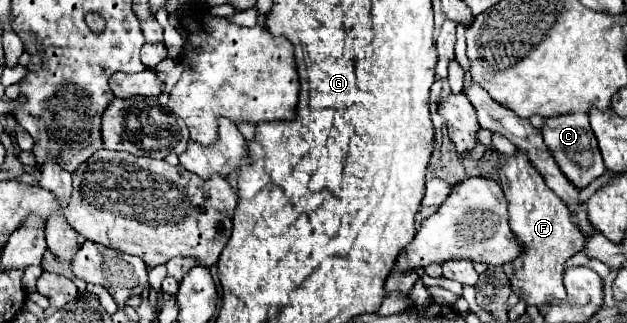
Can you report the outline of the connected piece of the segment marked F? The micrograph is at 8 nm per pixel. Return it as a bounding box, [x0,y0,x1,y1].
[499,149,583,307]

